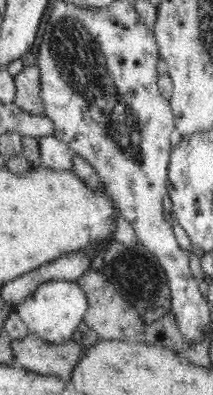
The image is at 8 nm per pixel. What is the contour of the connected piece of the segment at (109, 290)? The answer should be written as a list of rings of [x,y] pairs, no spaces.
[[[92,268],[87,269],[85,273],[77,280],[77,284],[85,290],[87,294],[87,301],[89,307],[85,313],[84,321],[87,326],[97,332],[102,340],[129,340],[129,339],[142,339],[147,323],[137,312],[129,301],[125,301],[117,290],[111,285],[111,282],[105,277],[105,274],[99,270]]]

